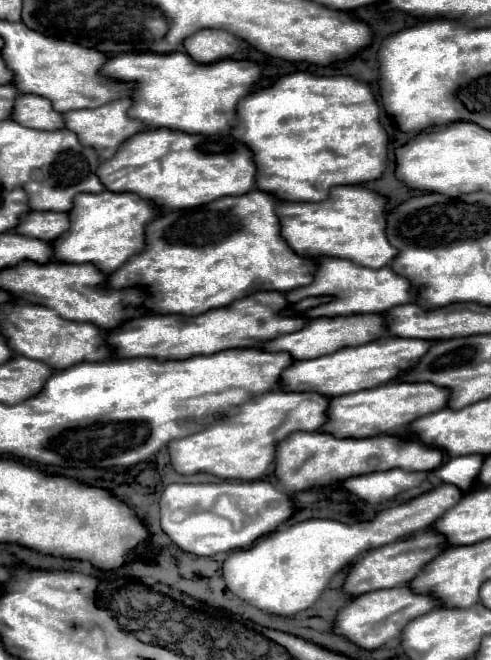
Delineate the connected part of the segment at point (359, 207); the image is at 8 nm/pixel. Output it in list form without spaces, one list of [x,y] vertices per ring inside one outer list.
[[[336,186],[332,188],[330,198],[324,202],[280,202],[276,208],[276,214],[282,224],[282,238],[298,256],[306,256],[306,258],[336,256],[336,258],[352,260],[358,266],[384,268],[392,262],[392,258],[396,258],[396,250],[392,250],[388,238],[384,238],[384,218],[386,218],[384,206],[386,204],[388,204],[388,198],[364,186]]]

